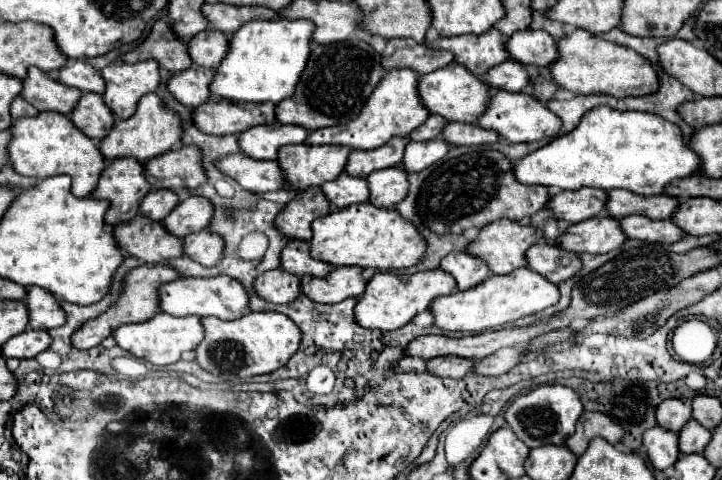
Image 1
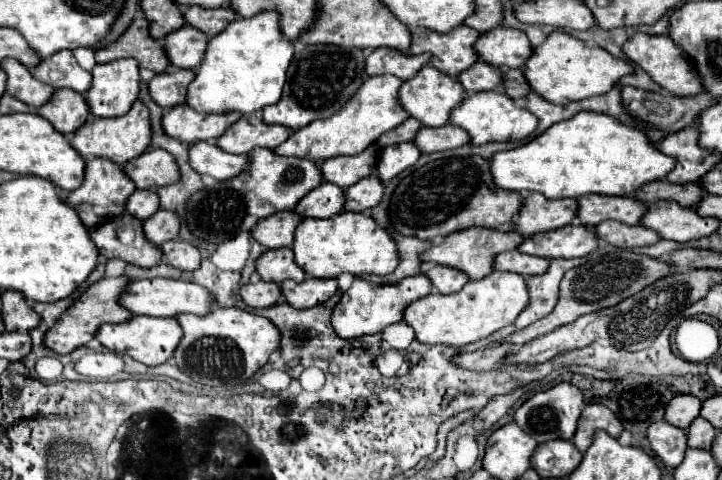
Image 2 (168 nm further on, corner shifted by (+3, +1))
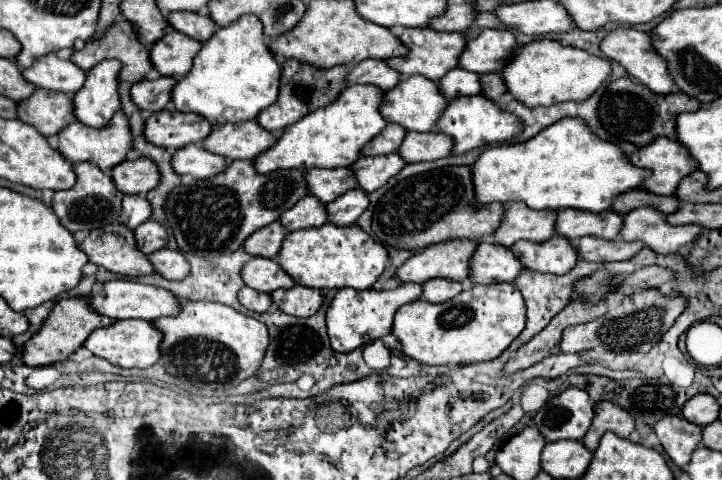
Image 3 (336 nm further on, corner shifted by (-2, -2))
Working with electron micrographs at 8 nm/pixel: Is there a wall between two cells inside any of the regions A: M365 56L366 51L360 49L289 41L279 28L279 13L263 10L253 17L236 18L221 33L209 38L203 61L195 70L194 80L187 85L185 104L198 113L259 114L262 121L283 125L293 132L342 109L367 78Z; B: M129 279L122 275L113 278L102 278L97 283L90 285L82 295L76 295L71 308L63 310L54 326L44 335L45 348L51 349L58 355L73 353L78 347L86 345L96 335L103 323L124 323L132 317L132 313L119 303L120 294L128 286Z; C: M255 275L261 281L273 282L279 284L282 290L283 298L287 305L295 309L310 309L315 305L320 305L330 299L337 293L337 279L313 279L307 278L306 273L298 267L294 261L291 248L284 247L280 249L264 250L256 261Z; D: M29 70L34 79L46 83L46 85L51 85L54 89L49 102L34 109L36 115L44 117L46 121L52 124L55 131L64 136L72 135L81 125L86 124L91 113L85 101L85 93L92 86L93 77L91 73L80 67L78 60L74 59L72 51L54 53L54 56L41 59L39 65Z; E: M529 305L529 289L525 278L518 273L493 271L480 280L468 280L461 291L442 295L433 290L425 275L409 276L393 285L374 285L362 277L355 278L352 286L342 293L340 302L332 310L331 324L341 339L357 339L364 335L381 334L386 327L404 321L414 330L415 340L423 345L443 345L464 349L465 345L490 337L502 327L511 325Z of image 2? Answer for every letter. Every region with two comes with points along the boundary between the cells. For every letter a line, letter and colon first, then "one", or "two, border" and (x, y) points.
A: two, border (296, 42), (293, 45), (293, 54), (279, 99), (258, 113)
B: one
C: two, border (306, 279), (299, 282), (285, 279), (279, 284)
D: two, border (54, 89), (67, 87), (76, 90), (84, 96)
E: two, border (433, 291), (414, 300), (402, 313), (402, 320)

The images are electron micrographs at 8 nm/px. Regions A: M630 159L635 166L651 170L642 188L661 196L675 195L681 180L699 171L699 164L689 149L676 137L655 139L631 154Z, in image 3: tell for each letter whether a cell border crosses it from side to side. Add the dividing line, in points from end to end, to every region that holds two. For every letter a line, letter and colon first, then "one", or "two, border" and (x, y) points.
A: one

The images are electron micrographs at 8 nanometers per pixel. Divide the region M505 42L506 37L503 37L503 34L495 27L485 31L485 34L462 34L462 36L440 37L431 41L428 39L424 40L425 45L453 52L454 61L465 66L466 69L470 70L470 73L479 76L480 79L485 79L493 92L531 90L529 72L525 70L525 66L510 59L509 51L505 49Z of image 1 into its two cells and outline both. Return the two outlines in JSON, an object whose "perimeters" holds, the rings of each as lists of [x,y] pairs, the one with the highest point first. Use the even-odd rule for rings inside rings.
{"perimeters":[[[[495,27],[485,31],[485,34],[462,34],[424,40],[425,45],[453,52],[454,61],[465,66],[480,79],[486,77],[491,68],[509,61],[510,54],[505,49],[505,42],[506,37]]],[[[512,59],[491,68],[483,79],[487,81],[493,92],[522,92],[531,90],[529,72],[525,70],[525,66]]]]}

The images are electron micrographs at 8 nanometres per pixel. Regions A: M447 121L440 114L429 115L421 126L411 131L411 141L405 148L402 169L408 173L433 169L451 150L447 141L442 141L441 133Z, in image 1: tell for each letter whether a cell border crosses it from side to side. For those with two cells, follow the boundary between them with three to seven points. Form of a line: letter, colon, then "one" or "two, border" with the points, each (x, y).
A: two, border (440, 137), (425, 140), (411, 141)

